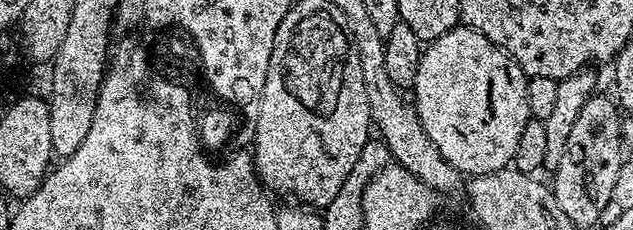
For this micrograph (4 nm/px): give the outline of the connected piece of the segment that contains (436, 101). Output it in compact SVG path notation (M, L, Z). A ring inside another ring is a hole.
M457 25L425 44L414 78L412 106L428 141L448 165L466 177L490 174L513 164L520 133L524 133L524 125L531 119L527 78L518 62L507 51L488 41L484 33L474 27Z

